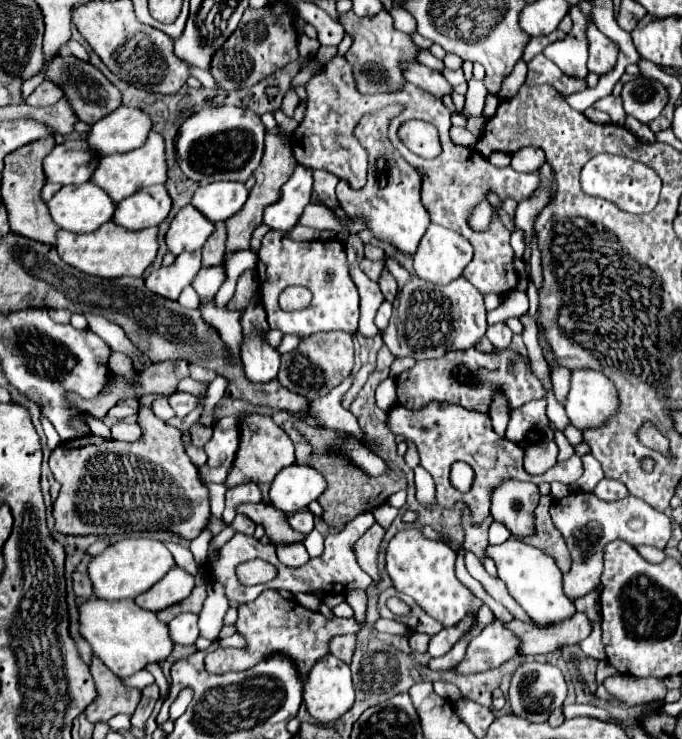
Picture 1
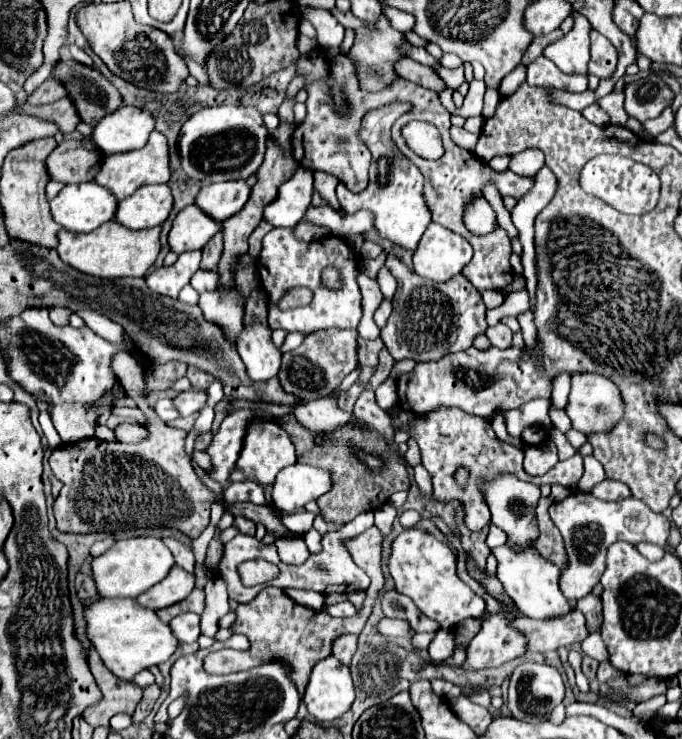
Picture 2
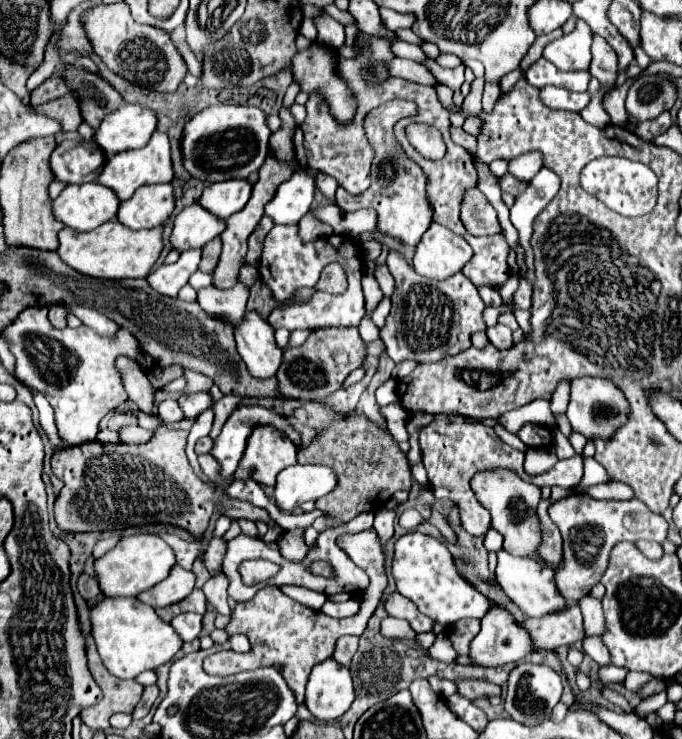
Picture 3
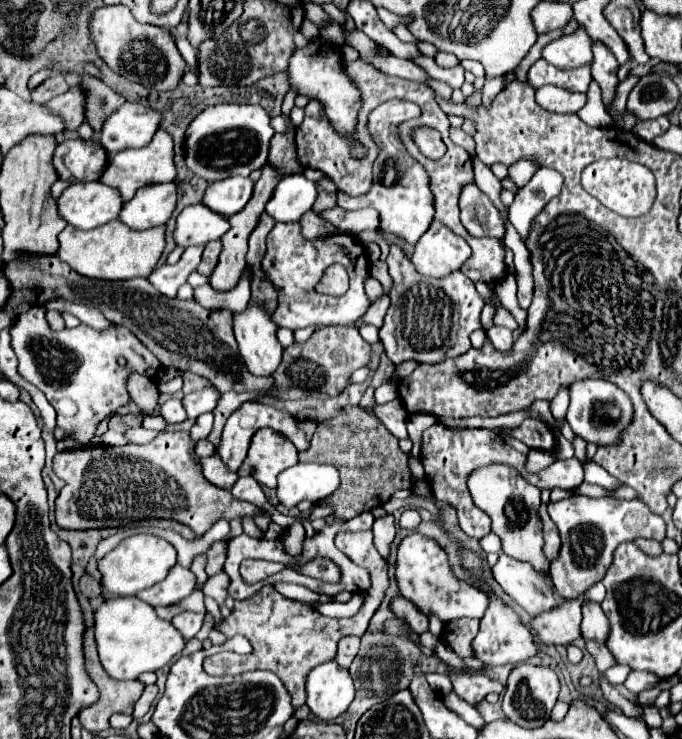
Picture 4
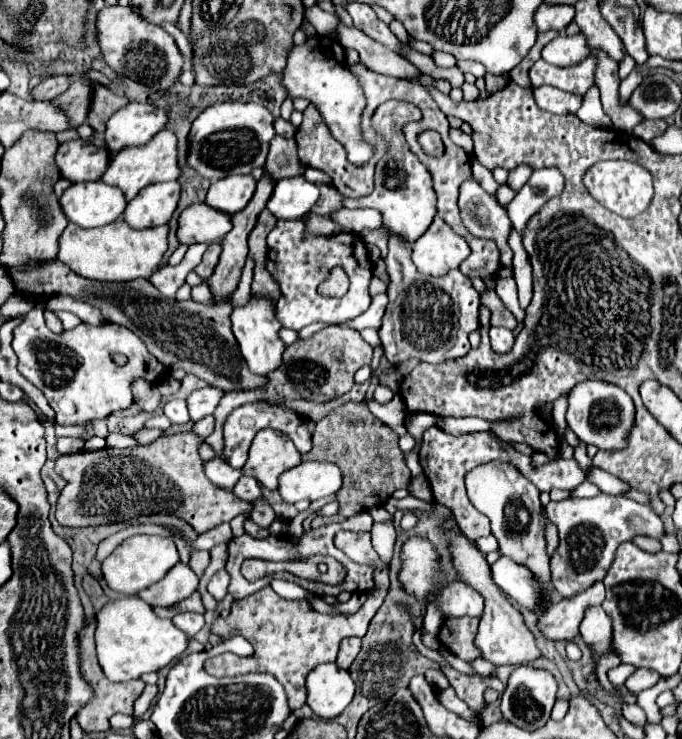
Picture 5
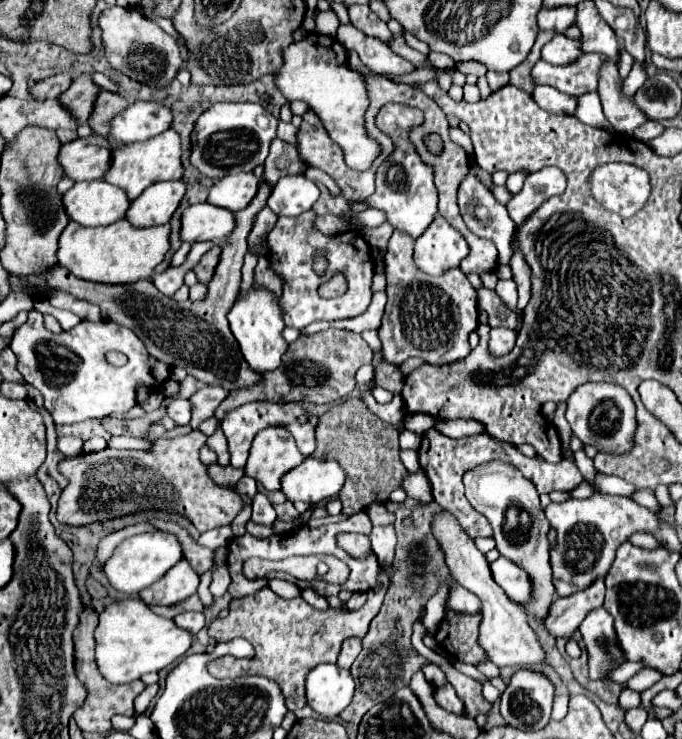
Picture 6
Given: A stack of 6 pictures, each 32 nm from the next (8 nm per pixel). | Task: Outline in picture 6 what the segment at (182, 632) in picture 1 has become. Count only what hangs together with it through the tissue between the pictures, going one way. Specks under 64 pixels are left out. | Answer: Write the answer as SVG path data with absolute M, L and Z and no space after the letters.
M182 612L174 618L174 622L176 622L176 626L196 634L198 630L204 628L204 614L200 614L200 612Z

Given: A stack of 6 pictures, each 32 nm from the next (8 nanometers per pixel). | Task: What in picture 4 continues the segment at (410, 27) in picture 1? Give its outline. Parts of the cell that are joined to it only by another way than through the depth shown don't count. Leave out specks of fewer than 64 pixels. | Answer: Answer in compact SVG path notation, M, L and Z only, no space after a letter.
M383 7L378 8L378 16L380 20L390 29L392 30L396 25L403 24L406 25L408 22L411 21L409 17L400 17Z

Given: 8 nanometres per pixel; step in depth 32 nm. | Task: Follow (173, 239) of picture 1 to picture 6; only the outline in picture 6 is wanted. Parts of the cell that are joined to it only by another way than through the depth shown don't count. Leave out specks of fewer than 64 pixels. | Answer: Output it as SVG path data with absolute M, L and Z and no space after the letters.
M196 204L182 214L180 238L182 242L210 242L224 240L234 230L234 214L212 204Z

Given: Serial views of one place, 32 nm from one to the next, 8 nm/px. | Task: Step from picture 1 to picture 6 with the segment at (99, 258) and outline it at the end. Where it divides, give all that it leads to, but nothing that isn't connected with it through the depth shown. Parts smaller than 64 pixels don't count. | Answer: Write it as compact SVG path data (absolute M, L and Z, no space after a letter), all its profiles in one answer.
M126 220L116 224L84 228L76 222L68 222L60 236L58 244L58 262L68 268L74 276L104 282L104 284L128 284L140 278L150 278L154 268L164 260L164 254L170 248L168 242L170 224L152 226L152 228L134 228Z

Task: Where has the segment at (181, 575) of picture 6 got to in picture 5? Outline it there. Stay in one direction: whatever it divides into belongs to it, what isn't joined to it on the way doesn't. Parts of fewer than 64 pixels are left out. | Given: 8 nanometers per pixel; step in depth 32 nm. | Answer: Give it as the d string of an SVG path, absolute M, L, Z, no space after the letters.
M176 564L164 580L152 584L152 588L146 588L144 592L138 592L138 598L148 602L152 608L154 606L172 606L178 604L180 600L188 598L194 590L198 588L198 578L186 564Z

